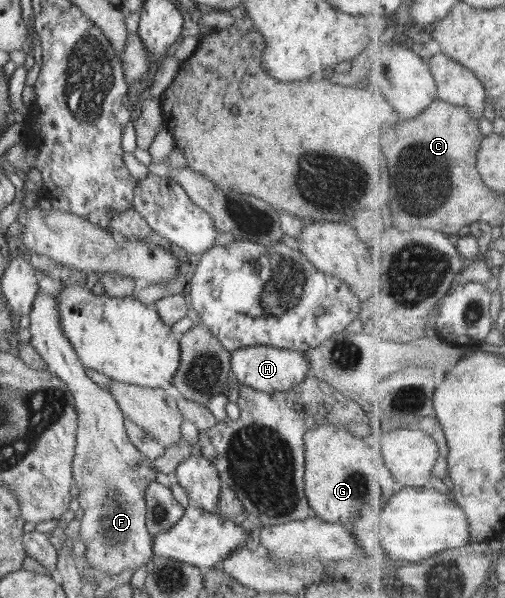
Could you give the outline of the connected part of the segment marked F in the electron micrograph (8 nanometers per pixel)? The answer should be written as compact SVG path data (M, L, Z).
M37 291L31 307L31 344L36 353L46 362L46 366L58 376L66 385L74 398L75 411L77 411L77 443L72 466L74 483L79 489L80 507L80 540L87 548L84 560L99 569L103 575L119 575L123 569L129 569L135 575L140 567L144 567L152 558L153 537L146 526L147 508L145 507L145 491L150 483L156 481L157 471L153 461L145 458L129 439L124 426L124 415L119 409L114 396L109 390L101 389L87 377L82 362L78 359L71 343L65 338L58 319L57 299L55 296L45 296Z

